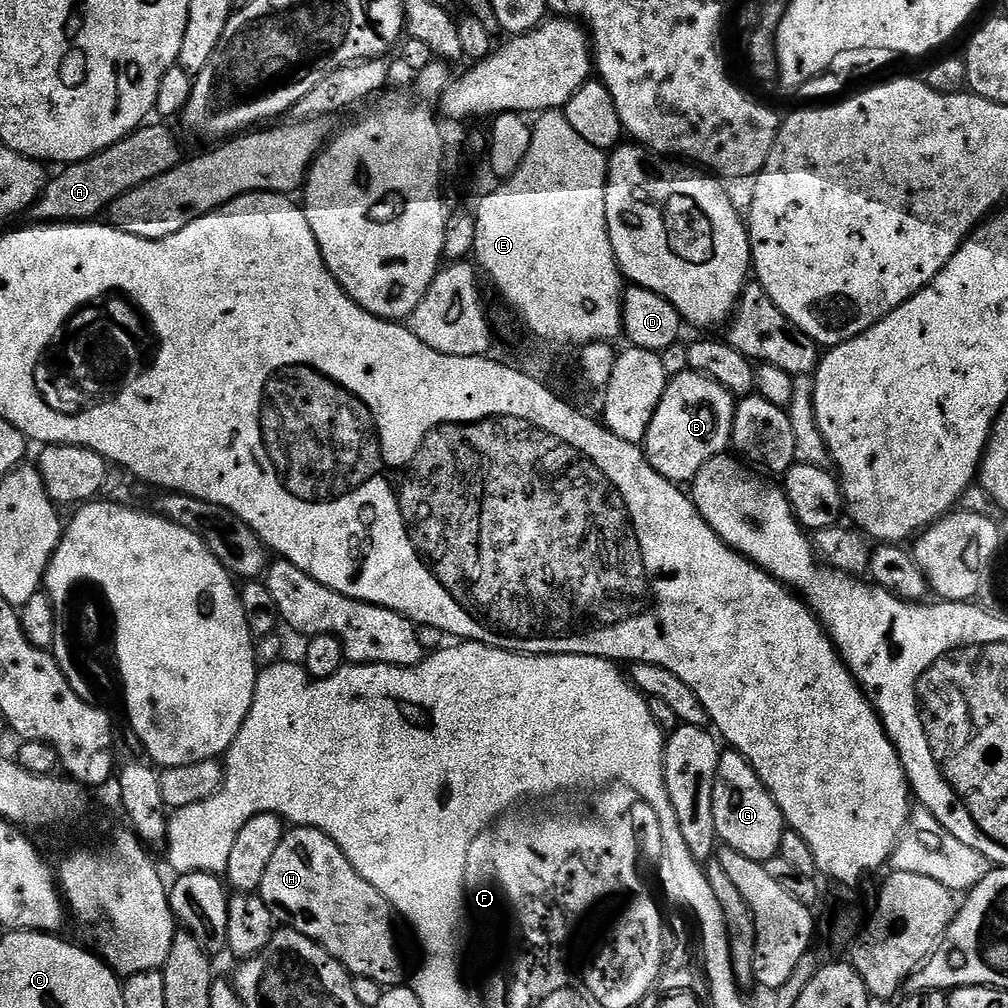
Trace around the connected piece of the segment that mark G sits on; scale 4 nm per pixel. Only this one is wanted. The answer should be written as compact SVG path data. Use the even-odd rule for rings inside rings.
M731 750L721 751L718 762L718 774L714 782L714 826L719 843L723 847L738 850L738 854L746 854L748 860L767 862L780 854L780 843L786 831L782 810L774 802L747 758Z

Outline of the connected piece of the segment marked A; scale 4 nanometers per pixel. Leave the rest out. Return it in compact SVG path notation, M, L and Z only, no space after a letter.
M145 123L122 138L114 146L86 158L82 162L65 164L60 172L51 177L42 194L30 209L33 221L41 224L53 222L92 222L99 212L107 213L112 203L122 194L140 188L146 182L174 170L182 159L180 144L176 136L167 128L167 123Z

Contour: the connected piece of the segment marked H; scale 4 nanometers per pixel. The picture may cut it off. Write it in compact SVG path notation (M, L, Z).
M293 827L285 831L270 866L262 878L258 895L270 906L273 917L281 925L290 926L298 934L306 934L326 949L335 960L339 960L352 976L374 978L374 982L385 986L396 986L404 976L404 960L396 945L396 928L392 925L394 909L381 894L346 858L346 854L320 828Z

